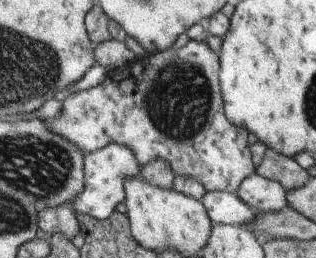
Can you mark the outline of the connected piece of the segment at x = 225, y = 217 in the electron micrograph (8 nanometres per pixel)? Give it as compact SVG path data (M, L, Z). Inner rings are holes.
M221 190L206 191L200 198L205 204L211 222L215 224L242 225L253 224L257 213L238 194Z

